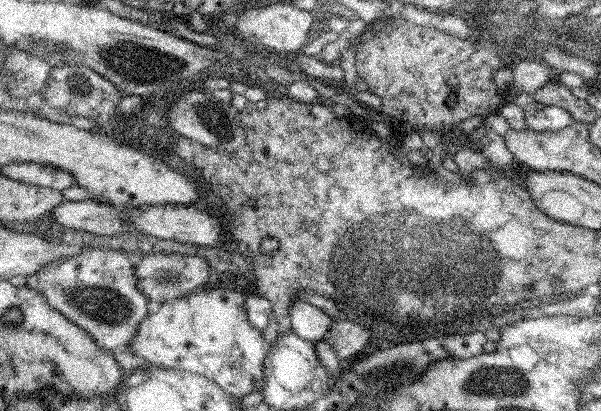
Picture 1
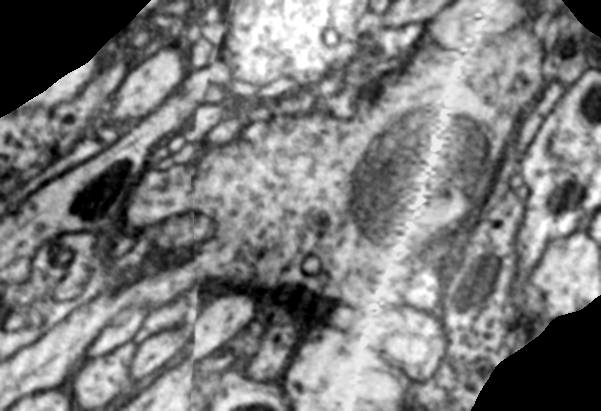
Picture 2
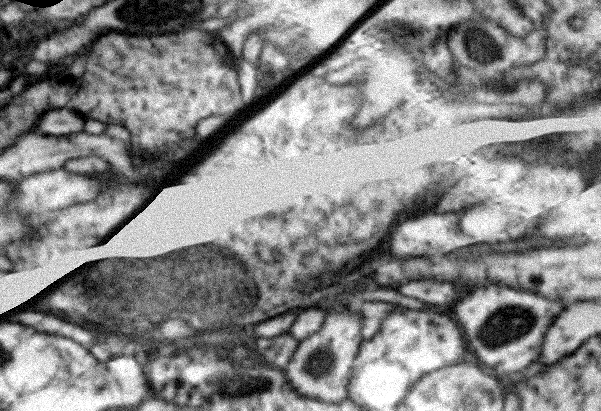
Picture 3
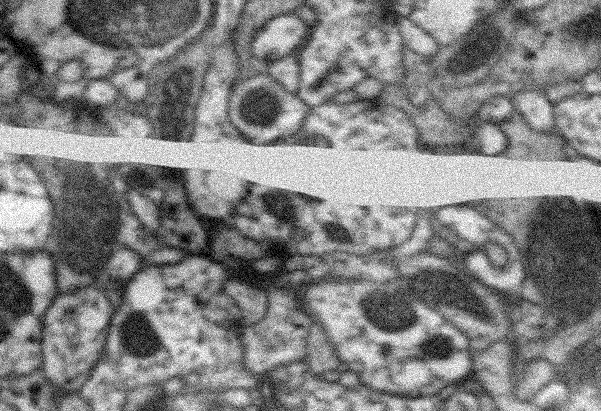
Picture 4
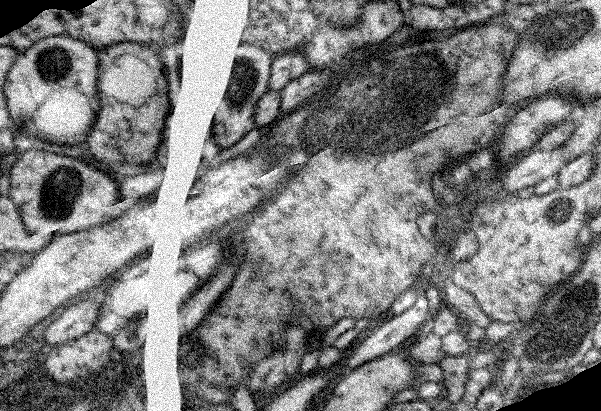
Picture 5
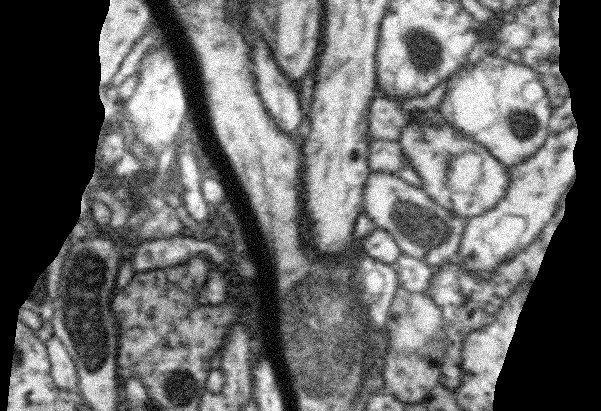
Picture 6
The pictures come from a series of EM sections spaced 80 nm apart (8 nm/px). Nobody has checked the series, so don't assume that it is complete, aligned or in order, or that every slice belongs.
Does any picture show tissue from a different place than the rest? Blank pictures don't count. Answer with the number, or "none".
4

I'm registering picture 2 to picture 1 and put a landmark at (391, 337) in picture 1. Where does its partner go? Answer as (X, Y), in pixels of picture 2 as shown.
(453, 253)

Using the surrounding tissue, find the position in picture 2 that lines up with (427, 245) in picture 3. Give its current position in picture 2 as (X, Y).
(217, 328)

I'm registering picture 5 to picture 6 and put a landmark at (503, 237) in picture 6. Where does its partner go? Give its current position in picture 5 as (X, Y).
(159, 12)

